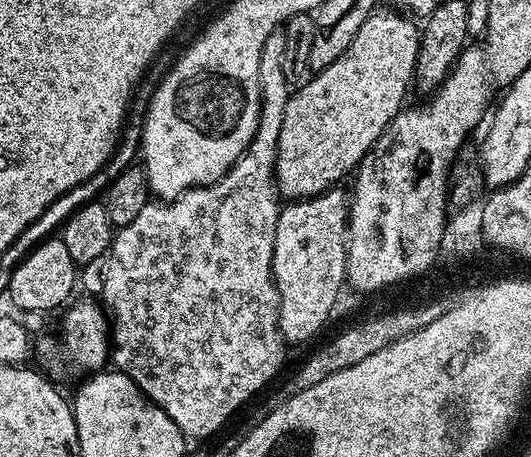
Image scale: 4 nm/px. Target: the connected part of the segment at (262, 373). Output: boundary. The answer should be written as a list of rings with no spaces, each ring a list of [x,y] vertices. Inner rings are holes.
[[[278,28],[271,32],[271,36],[267,36],[263,44],[263,56],[259,60],[261,115],[255,136],[249,147],[241,154],[241,159],[215,184],[184,190],[178,198],[172,200],[150,200],[143,208],[143,212],[139,212],[139,216],[131,220],[131,224],[120,227],[114,233],[113,242],[109,245],[109,253],[103,262],[105,283],[101,286],[101,294],[105,297],[104,309],[111,319],[112,365],[117,365],[114,367],[120,373],[126,374],[145,393],[146,398],[150,398],[156,406],[163,408],[163,412],[167,412],[167,416],[175,420],[177,427],[189,440],[211,437],[229,417],[230,421],[250,399],[260,395],[270,385],[268,382],[280,372],[281,365],[285,362],[287,343],[281,337],[281,329],[277,323],[279,292],[273,279],[275,228],[282,208],[277,193],[277,145],[279,144],[279,128],[283,128],[283,108],[287,108],[287,100],[291,93],[291,83],[283,74],[284,51],[286,51],[285,32],[284,29]]]

